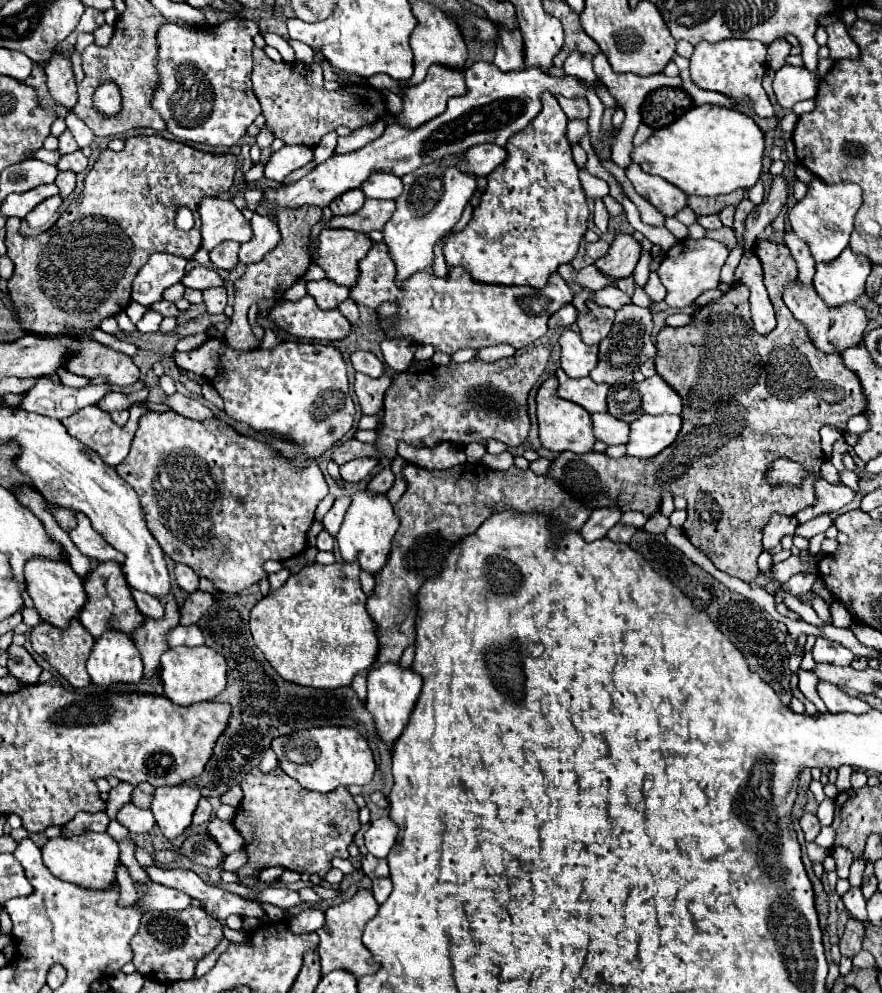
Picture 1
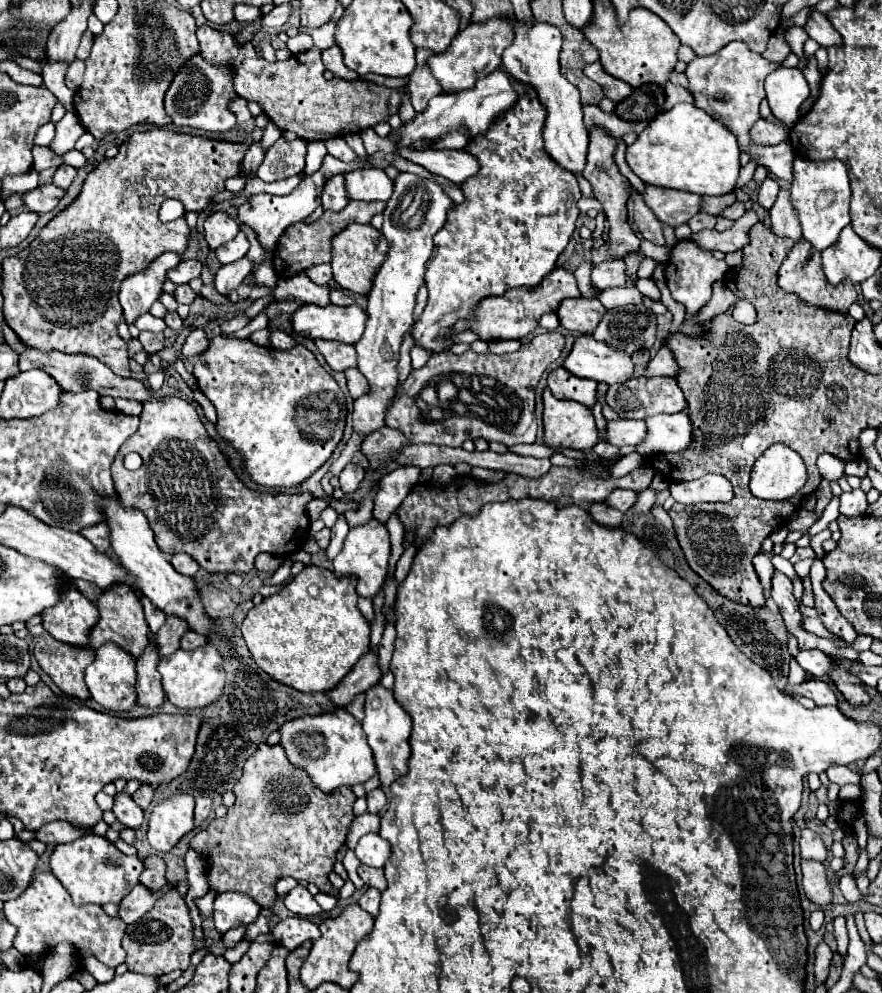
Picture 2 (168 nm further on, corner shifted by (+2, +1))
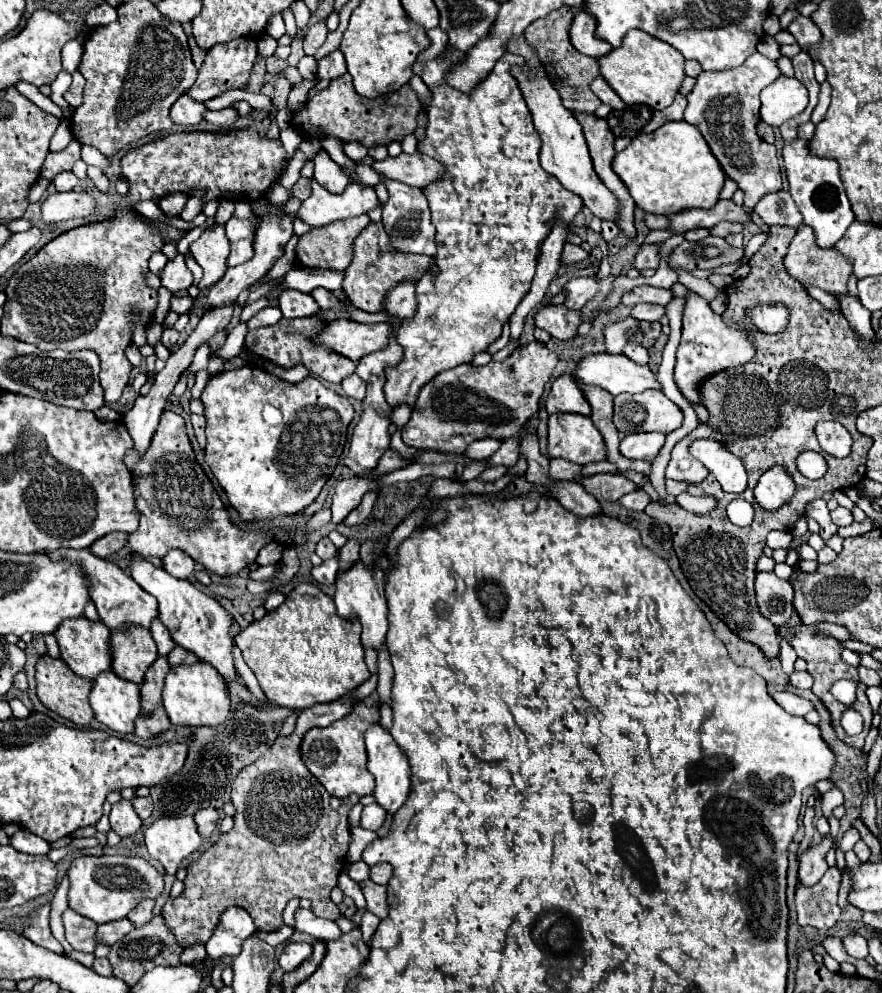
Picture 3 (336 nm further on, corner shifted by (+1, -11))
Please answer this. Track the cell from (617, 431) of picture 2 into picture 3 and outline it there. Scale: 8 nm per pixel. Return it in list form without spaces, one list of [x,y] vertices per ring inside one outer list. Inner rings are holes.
[[[659,432],[629,434],[623,438],[619,450],[625,458],[653,462],[657,458],[659,450],[663,448],[663,444],[665,444],[665,434],[659,434]]]

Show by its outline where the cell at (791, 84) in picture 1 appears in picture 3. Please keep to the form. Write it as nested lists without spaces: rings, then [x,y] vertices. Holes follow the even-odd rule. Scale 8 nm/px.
[[[779,76],[761,90],[761,120],[769,126],[781,126],[801,114],[807,106],[807,88],[797,78]]]

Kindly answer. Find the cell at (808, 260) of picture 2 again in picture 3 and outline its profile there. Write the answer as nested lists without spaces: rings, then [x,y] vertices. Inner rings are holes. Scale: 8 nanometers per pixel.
[[[801,224],[797,228],[795,238],[789,244],[789,254],[785,258],[785,268],[791,276],[795,276],[801,284],[813,284],[819,286],[821,290],[829,292],[829,294],[843,294],[847,292],[847,278],[851,276],[853,268],[851,268],[851,260],[847,256],[843,256],[841,252],[837,252],[835,248],[819,248],[815,242],[815,234],[811,230],[811,226]]]

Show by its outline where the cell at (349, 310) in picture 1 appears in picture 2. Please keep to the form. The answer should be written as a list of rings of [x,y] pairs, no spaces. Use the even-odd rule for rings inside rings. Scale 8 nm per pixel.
[[[332,290],[330,300],[332,300],[332,304],[336,304],[336,306],[352,306],[352,304],[354,304],[354,298],[352,298],[350,294],[346,294],[344,290]]]

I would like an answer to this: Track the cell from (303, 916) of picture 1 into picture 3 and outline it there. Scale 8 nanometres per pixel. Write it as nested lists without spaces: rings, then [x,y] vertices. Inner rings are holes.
[[[287,942],[281,956],[279,956],[279,966],[283,972],[291,972],[297,966],[301,966],[313,952],[311,944],[305,942]]]

